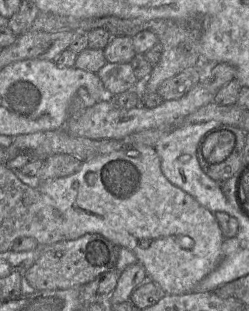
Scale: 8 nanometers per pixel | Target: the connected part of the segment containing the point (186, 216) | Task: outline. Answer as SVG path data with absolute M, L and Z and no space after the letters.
M125 145L120 150L84 160L73 174L42 181L37 188L63 216L64 240L87 233L104 236L118 247L132 251L147 273L167 295L184 295L212 272L222 259L222 235L214 213L202 207L191 195L171 184L163 175L154 147Z

